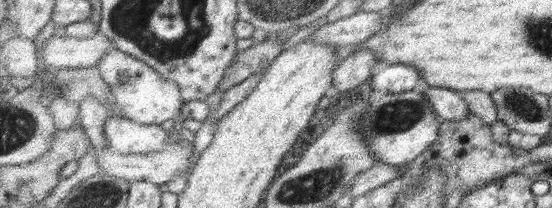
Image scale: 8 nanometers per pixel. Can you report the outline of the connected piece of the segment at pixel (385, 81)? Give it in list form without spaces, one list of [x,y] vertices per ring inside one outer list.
[[[404,63],[383,64],[376,70],[371,80],[372,88],[386,93],[401,93],[416,88],[416,84],[423,79],[420,70]]]

